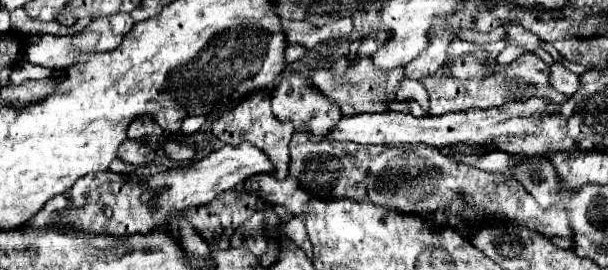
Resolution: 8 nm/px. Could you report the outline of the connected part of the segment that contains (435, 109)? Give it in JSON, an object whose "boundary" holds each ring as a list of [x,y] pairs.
{"boundary":[[[525,53],[509,65],[497,65],[495,63],[495,71],[497,71],[495,75],[491,75],[483,81],[449,79],[449,77],[443,75],[443,69],[437,71],[435,75],[421,79],[421,83],[425,85],[425,89],[429,93],[429,113],[431,115],[445,115],[449,111],[467,111],[467,109],[473,109],[473,107],[495,107],[495,105],[505,103],[511,95],[521,93],[523,87],[527,87],[527,83],[535,83],[537,95],[547,97],[553,103],[563,103],[563,99],[567,99],[567,95],[563,95],[563,93],[559,93],[551,87],[549,65],[535,53]]]}

